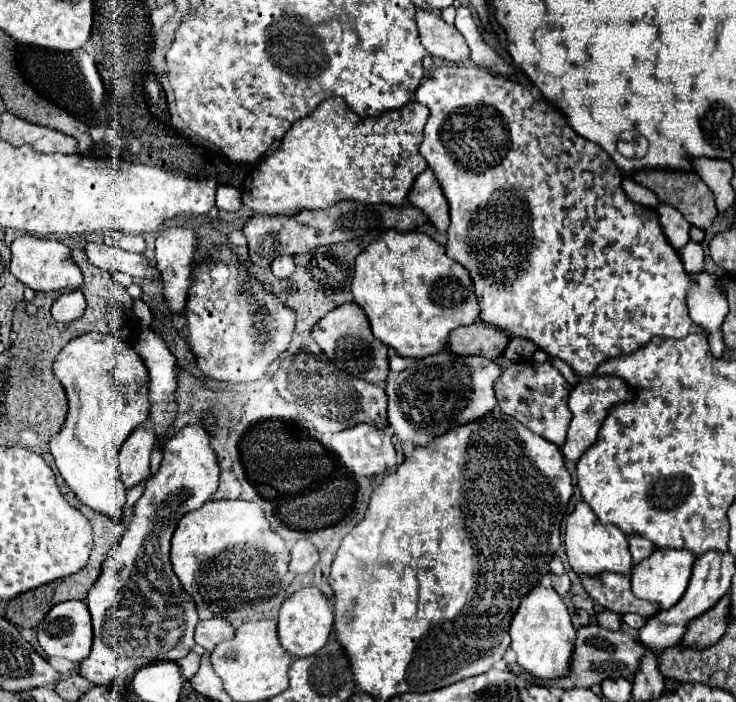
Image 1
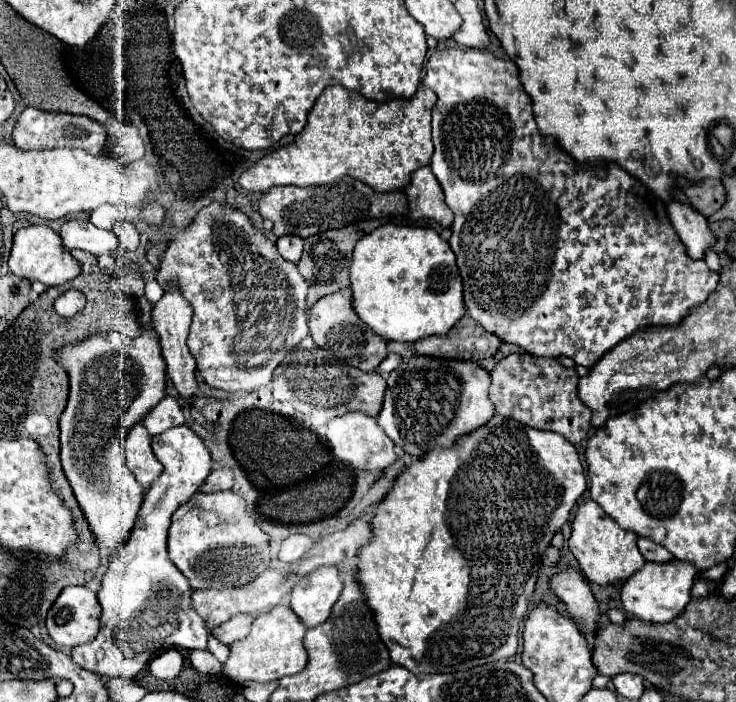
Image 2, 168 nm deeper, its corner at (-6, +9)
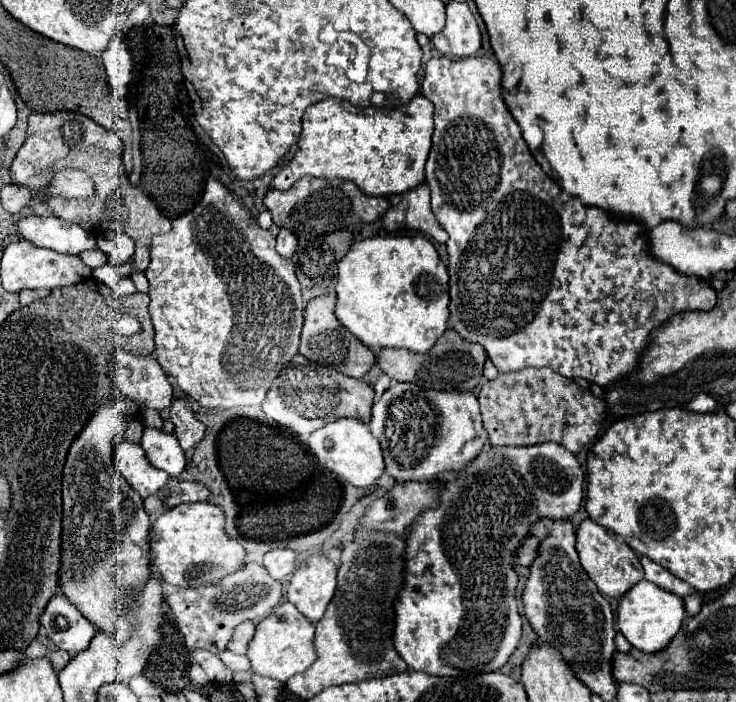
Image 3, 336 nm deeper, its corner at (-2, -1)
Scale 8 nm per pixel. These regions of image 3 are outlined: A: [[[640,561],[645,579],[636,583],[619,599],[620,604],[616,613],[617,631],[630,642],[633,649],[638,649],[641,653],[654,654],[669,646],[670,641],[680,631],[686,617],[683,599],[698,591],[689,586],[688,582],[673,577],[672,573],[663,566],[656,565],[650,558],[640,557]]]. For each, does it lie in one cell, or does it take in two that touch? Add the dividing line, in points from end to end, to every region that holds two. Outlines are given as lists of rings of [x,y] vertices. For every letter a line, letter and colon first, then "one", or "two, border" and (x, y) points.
A: two, border (644, 579), (663, 588), (682, 599)

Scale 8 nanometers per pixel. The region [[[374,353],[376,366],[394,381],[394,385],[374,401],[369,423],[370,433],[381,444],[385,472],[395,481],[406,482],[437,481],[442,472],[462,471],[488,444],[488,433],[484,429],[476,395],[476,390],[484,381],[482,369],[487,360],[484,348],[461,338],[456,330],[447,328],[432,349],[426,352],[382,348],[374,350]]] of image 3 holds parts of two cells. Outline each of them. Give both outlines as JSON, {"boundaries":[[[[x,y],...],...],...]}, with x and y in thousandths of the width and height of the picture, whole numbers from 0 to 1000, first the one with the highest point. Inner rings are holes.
{"boundaries":[[[[607,467],[595,481],[587,497],[575,503],[558,501],[552,497],[519,496],[508,499],[511,521],[535,546],[556,546],[575,556],[647,558],[656,538],[656,521],[662,506],[658,496],[645,487],[626,481],[620,470]]],[[[535,546],[508,571],[503,617],[515,627],[523,672],[537,685],[594,685],[601,672],[628,671],[663,632],[647,558],[575,556]]]]}

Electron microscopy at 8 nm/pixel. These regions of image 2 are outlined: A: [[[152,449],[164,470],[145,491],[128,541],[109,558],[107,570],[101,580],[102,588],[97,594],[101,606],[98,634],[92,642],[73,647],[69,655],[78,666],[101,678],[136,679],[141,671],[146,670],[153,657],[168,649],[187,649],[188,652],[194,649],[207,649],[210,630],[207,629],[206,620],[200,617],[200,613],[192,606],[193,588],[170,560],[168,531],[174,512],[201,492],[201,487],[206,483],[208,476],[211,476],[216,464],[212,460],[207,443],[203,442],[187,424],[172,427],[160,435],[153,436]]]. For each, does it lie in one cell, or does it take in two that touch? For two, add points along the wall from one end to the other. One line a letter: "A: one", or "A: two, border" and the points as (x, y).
A: one

